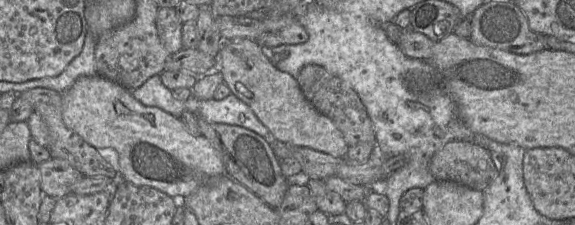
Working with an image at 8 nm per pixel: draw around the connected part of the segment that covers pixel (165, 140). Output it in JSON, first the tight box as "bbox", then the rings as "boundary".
{"bbox":[62,74,227,200],"boundary":[[[98,74],[95,76],[82,76],[78,78],[74,82],[74,84],[63,93],[62,119],[67,128],[76,132],[89,145],[102,152],[102,154],[108,159],[112,166],[118,171],[119,177],[136,186],[153,187],[157,190],[164,192],[170,197],[173,197],[176,200],[181,200],[182,198],[187,197],[210,178],[227,175],[221,155],[205,136],[193,135],[186,128],[185,124],[180,118],[177,118],[158,107],[148,107],[143,105],[141,102],[139,102],[133,97],[130,90]]]}

